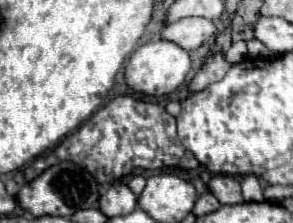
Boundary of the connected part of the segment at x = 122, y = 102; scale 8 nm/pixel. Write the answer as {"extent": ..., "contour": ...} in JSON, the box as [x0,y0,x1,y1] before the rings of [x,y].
{"extent":[25,96,199,184],"contour":[[[117,96],[107,106],[97,110],[75,134],[69,134],[59,148],[53,148],[47,158],[45,154],[39,156],[31,166],[25,168],[25,180],[31,182],[31,178],[37,178],[47,166],[53,166],[55,162],[73,160],[79,166],[83,166],[87,172],[91,172],[97,182],[101,184],[113,184],[115,180],[125,178],[133,168],[197,168],[199,162],[195,156],[183,148],[183,144],[177,138],[175,132],[175,118],[165,112],[163,106],[155,106],[155,102],[145,102],[133,96]]]}

